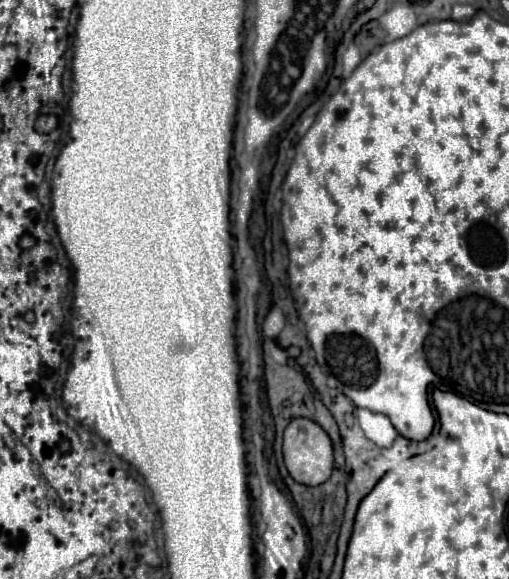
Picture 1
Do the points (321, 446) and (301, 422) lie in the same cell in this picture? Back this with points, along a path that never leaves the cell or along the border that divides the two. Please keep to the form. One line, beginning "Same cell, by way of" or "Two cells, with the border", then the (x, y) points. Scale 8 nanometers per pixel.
Same cell, by way of (313, 432)

